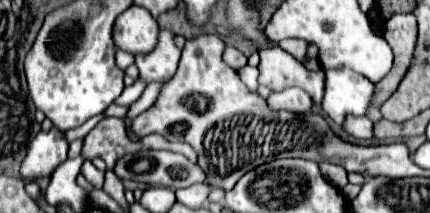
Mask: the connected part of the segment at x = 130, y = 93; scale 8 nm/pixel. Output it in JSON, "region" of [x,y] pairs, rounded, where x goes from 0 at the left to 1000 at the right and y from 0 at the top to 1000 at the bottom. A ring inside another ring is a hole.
{"region":[[[316,376],[307,404],[293,404],[288,432],[265,479],[279,488],[279,498],[302,498],[307,479],[316,479],[330,451],[330,432],[335,432],[335,385]]]}

